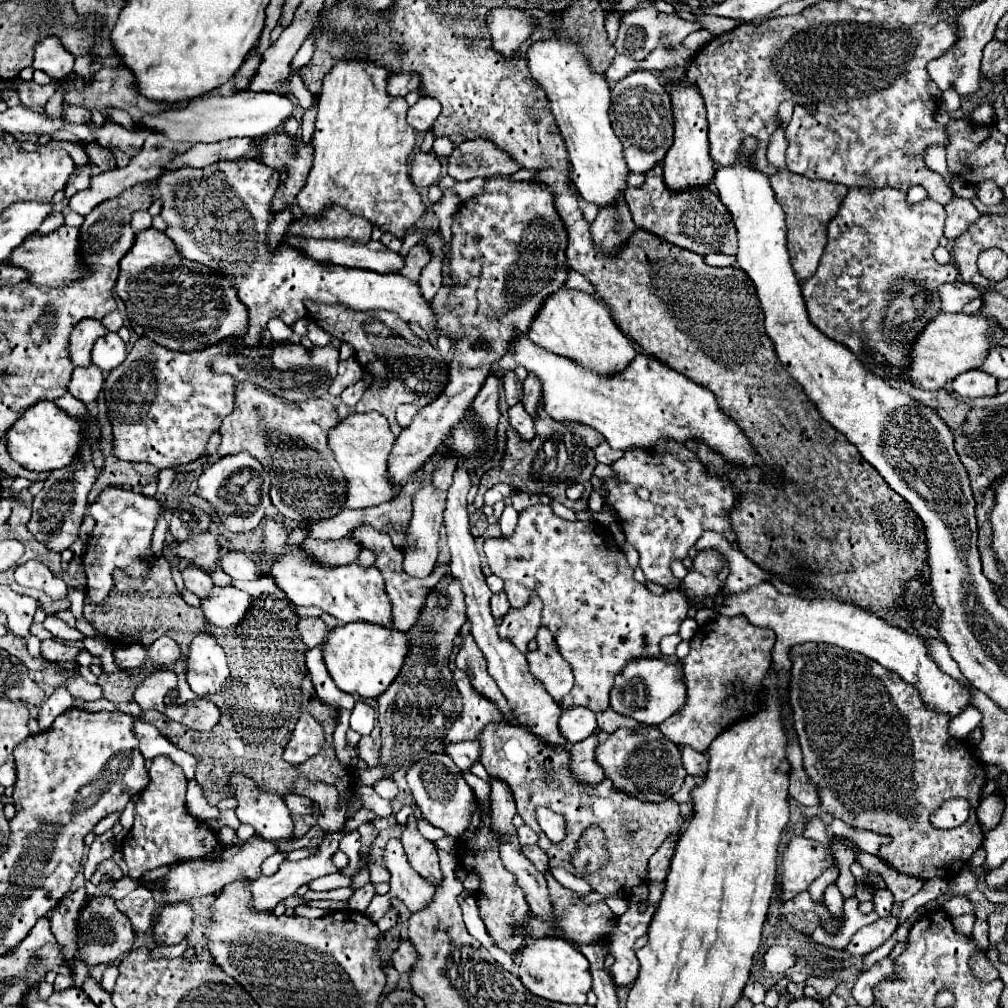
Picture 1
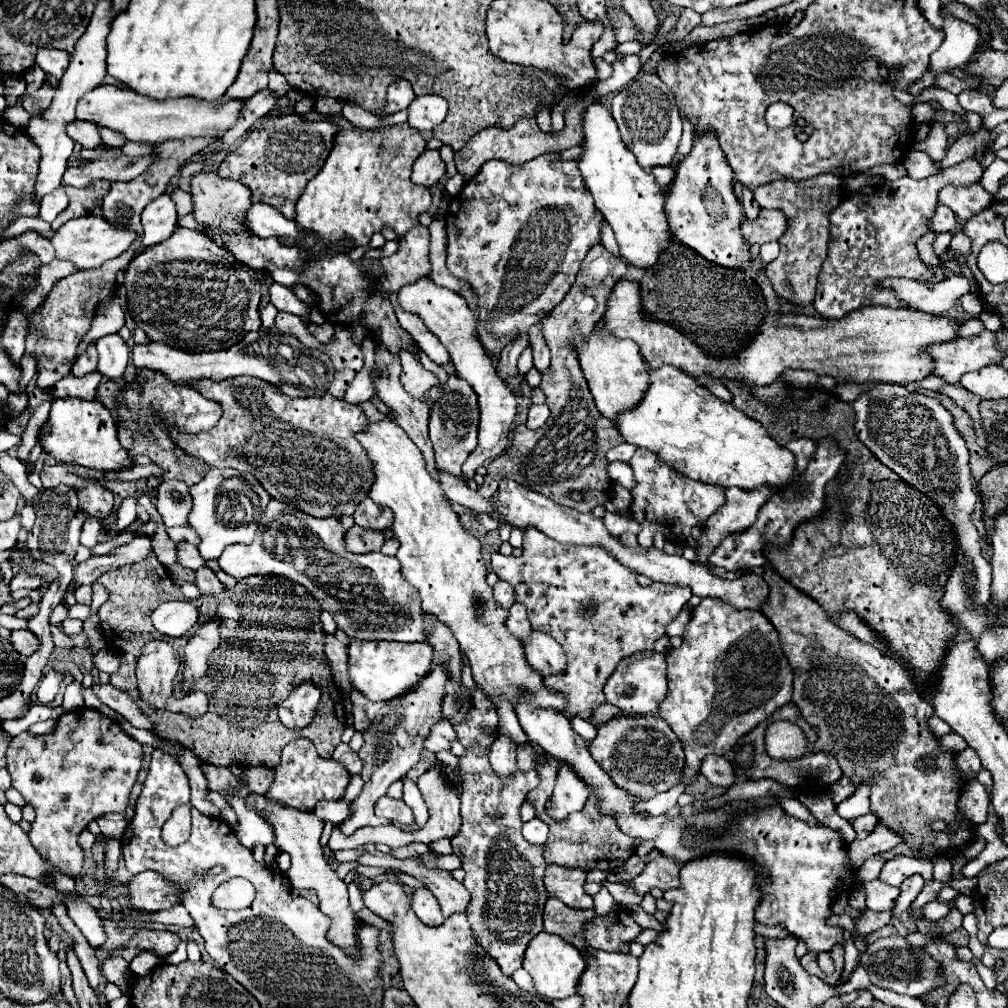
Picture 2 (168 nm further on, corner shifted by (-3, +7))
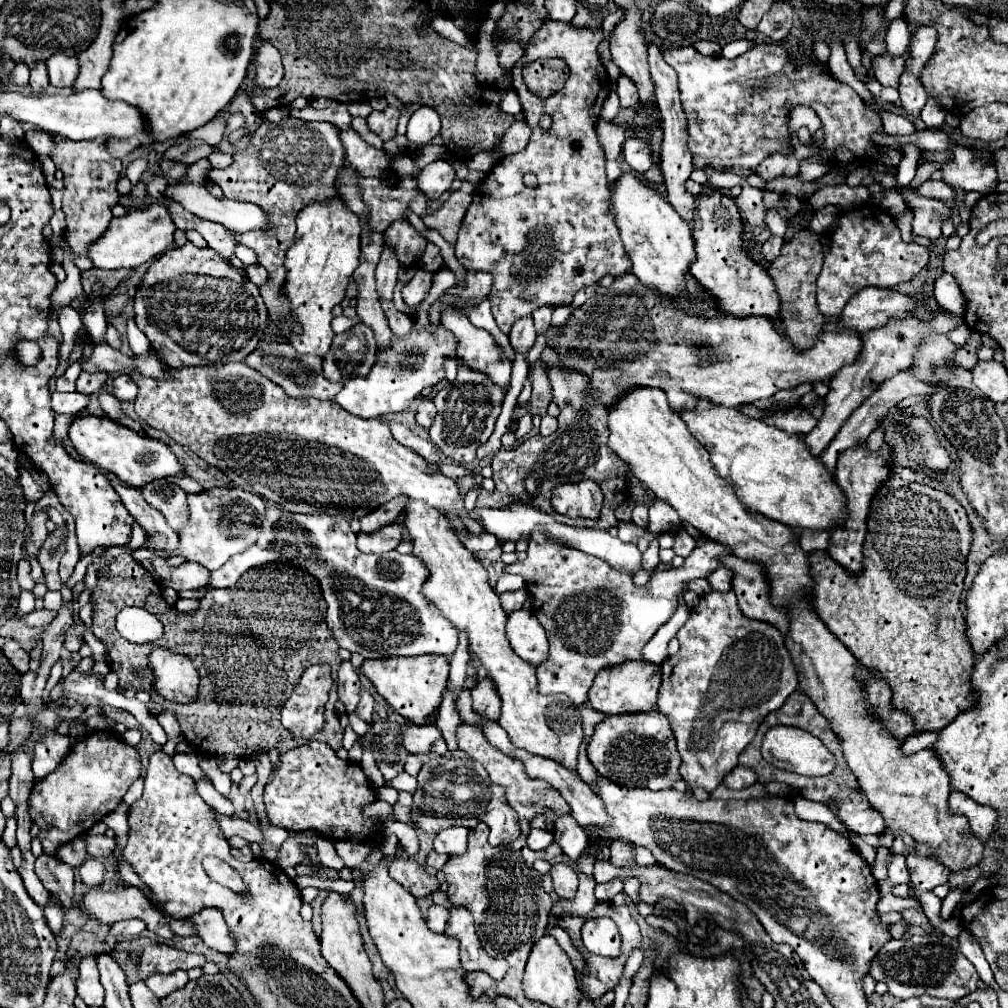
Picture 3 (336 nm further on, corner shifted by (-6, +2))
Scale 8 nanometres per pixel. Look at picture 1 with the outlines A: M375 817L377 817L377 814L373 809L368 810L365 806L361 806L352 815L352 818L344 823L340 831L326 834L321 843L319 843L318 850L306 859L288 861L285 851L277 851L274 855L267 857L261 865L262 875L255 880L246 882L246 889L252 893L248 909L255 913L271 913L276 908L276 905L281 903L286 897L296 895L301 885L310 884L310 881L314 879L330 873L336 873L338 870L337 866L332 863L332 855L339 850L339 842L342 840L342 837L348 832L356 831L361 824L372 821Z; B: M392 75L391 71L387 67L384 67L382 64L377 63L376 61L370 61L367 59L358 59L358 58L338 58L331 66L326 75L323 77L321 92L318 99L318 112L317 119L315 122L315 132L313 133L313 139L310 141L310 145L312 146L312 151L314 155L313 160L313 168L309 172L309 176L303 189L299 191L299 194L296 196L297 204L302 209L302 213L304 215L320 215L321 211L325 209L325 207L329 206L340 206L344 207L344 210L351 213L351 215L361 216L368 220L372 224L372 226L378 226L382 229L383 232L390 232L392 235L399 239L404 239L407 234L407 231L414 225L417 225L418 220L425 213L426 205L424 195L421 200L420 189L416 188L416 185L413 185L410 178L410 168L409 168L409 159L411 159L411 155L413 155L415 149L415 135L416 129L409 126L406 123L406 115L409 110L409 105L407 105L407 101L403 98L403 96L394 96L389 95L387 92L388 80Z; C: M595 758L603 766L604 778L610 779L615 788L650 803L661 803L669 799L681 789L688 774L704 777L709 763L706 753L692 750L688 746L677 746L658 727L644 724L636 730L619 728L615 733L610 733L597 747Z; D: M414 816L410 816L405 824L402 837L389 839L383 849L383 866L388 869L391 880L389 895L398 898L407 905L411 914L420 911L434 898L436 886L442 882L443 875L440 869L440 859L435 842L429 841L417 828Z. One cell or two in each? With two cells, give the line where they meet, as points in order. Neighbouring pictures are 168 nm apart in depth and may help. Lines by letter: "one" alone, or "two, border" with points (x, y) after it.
A: two, border (286, 860), (272, 874), (262, 875)
B: one
C: two, border (678, 746), (682, 766), (687, 774)
D: two, border (400, 838), (407, 861), (435, 886)

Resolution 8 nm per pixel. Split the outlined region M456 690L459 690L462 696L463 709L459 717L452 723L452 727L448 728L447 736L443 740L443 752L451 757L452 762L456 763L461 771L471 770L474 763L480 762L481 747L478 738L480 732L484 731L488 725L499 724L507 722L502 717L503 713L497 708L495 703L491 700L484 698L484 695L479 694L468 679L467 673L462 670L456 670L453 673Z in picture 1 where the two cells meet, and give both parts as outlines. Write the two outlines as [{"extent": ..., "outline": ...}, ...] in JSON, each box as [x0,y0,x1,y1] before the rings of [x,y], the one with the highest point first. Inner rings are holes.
[{"extent":[442,670,507,747],"outline":[[[456,670],[453,673],[456,690],[462,696],[463,709],[459,717],[448,728],[442,747],[467,740],[478,740],[480,732],[488,725],[507,722],[495,703],[479,694],[468,679],[467,673]]]},{"extent":[443,740,481,771],"outline":[[[478,740],[461,741],[443,747],[443,752],[451,757],[461,771],[471,770],[474,763],[480,762],[481,747]]]}]

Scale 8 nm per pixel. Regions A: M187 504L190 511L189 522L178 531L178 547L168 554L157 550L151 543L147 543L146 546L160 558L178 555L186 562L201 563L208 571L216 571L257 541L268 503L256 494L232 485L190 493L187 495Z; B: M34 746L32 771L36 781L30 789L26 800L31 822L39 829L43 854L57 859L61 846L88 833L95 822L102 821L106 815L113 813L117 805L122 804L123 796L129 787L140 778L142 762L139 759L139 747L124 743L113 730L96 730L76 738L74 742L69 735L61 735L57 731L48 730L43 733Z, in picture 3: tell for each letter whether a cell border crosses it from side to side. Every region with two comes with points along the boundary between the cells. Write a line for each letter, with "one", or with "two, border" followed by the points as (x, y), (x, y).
A: one
B: two, border (72, 742), (68, 752), (56, 767), (44, 776), (36, 779)

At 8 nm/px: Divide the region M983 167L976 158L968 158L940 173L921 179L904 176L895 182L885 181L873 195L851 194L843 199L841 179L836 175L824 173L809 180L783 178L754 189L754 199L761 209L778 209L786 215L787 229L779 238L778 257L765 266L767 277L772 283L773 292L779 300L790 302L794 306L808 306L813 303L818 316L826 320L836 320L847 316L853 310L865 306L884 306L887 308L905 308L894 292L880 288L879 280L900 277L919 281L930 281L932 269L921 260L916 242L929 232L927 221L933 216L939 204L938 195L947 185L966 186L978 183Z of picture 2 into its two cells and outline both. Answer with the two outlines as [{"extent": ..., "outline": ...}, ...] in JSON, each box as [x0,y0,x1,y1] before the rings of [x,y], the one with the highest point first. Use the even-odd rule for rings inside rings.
[{"extent":[813,158,983,320],"outline":[[[968,158],[954,166],[942,169],[940,173],[933,174],[933,176],[921,179],[904,176],[895,182],[885,181],[884,185],[879,187],[873,195],[855,193],[847,199],[843,199],[840,205],[832,210],[829,217],[828,253],[822,269],[820,269],[813,303],[818,316],[826,318],[826,320],[836,320],[865,306],[905,308],[894,292],[887,288],[880,288],[879,280],[900,277],[926,282],[933,278],[932,269],[926,266],[919,256],[916,242],[923,234],[929,232],[927,221],[933,216],[934,210],[939,204],[938,195],[942,188],[947,185],[966,186],[978,183],[982,172],[983,167],[979,161],[976,158]]]},{"extent":[753,173,843,307],"outline":[[[830,173],[809,180],[783,178],[759,186],[753,194],[761,209],[778,209],[787,219],[787,229],[779,238],[778,257],[765,266],[775,296],[794,306],[803,307],[814,303],[818,276],[828,253],[830,213],[843,201],[841,179]]]}]

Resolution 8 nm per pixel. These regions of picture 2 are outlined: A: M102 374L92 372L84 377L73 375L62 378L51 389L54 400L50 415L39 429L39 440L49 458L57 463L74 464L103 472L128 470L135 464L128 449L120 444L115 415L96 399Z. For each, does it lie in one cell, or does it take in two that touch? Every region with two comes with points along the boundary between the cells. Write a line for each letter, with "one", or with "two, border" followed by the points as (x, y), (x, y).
A: two, border (54, 399), (70, 396), (88, 400), (95, 399)

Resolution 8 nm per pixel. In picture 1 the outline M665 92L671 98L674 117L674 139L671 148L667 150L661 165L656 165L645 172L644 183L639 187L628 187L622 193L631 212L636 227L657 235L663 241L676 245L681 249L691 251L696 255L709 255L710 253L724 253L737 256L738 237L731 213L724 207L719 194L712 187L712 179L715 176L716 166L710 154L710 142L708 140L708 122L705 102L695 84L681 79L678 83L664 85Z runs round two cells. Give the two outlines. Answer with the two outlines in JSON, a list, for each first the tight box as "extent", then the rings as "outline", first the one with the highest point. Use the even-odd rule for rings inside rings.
[{"extent":[661,78,717,191],"outline":[[[686,78],[678,83],[667,83],[664,88],[671,98],[674,117],[673,143],[664,155],[661,164],[667,187],[673,191],[684,191],[699,186],[712,187],[717,164],[710,154],[705,102],[699,88],[687,82]]]},{"extent":[622,165,738,256],"outline":[[[661,165],[654,166],[644,175],[643,184],[628,187],[622,193],[636,227],[696,255],[705,256],[719,251],[737,256],[738,237],[734,220],[713,187],[699,186],[673,191],[667,187]]]}]

